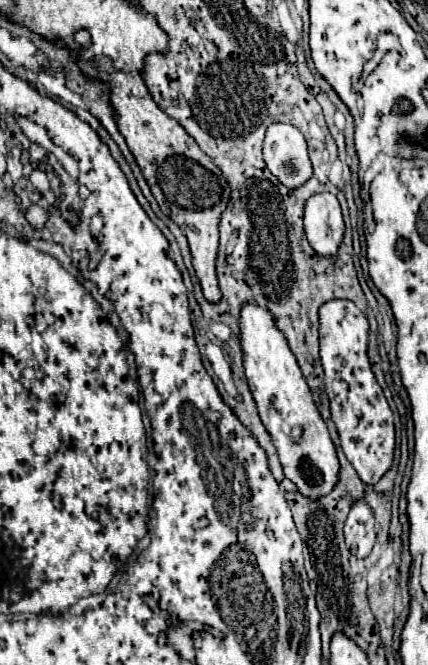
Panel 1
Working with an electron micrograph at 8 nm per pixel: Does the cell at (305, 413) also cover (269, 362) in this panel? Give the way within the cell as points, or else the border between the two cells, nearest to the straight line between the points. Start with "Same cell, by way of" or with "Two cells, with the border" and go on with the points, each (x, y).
Same cell, by way of (288, 385)

